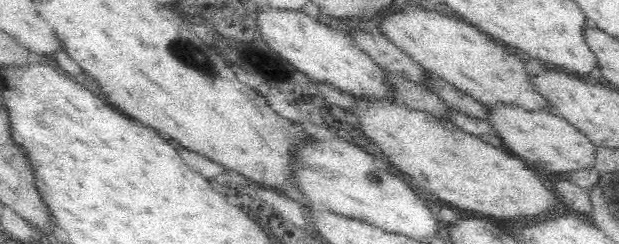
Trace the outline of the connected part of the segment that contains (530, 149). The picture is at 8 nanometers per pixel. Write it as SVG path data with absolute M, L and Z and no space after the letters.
M499 106L491 110L493 127L505 139L511 154L522 158L538 170L561 174L596 167L599 145L595 145L587 135L561 115L529 112L517 106Z

